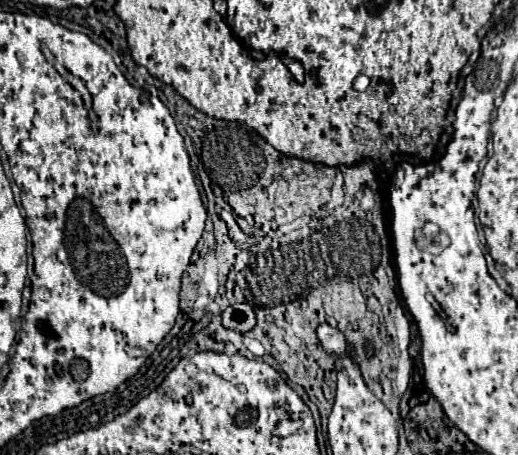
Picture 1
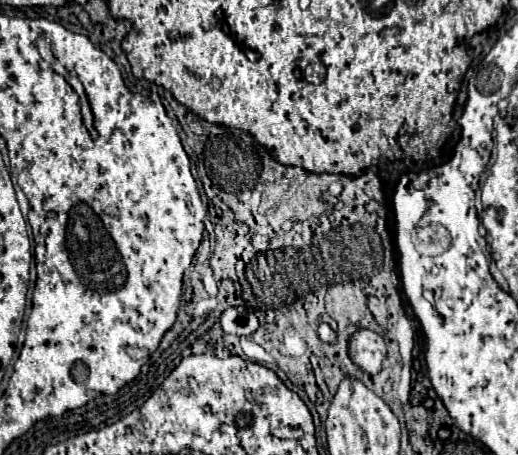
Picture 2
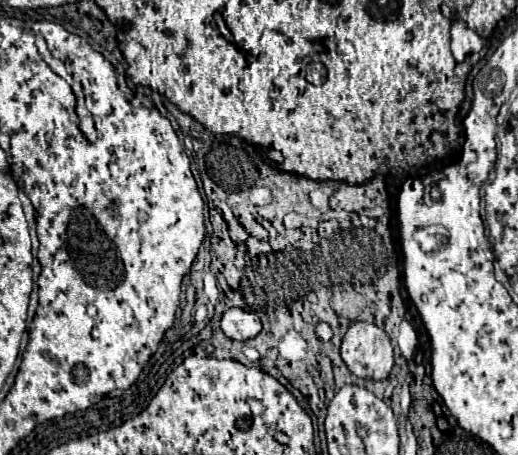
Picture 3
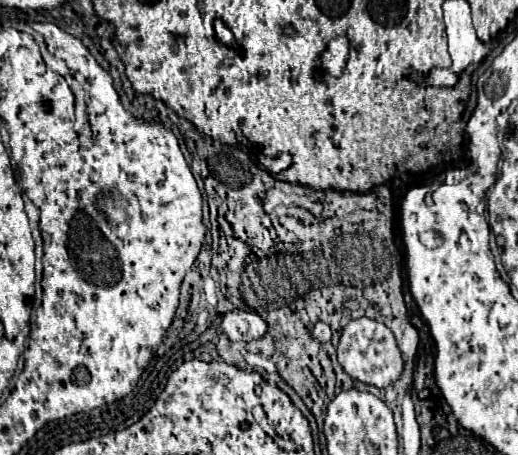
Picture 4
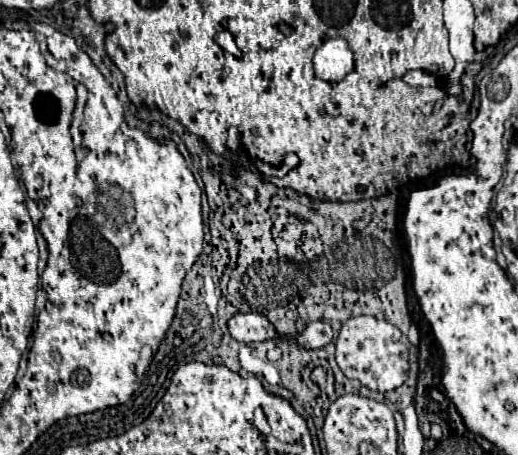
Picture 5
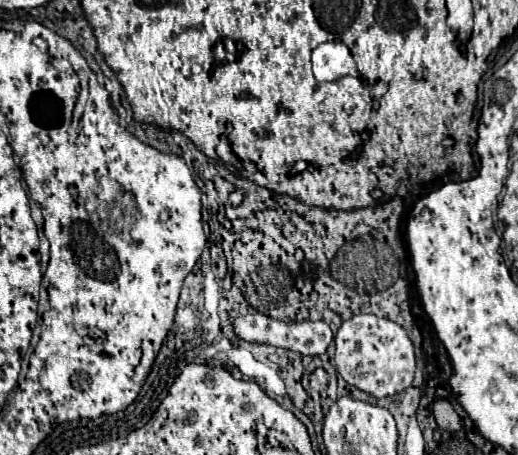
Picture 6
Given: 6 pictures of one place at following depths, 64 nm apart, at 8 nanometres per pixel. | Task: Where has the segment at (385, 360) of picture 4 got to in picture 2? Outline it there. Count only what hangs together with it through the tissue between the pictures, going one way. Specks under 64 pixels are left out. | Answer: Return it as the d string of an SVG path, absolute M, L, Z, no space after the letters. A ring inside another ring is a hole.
M358 328L348 338L348 356L362 372L374 376L382 370L388 356L388 346L382 334L368 328Z

